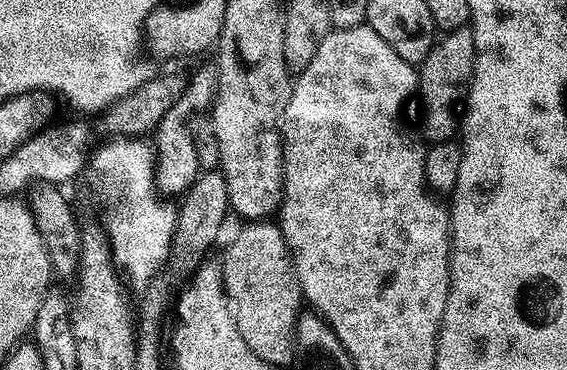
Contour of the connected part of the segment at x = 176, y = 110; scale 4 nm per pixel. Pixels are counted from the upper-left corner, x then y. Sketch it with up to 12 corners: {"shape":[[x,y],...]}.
{"shape":[[203,66],[153,131],[155,184],[182,195],[201,169],[191,113],[215,100]]}

